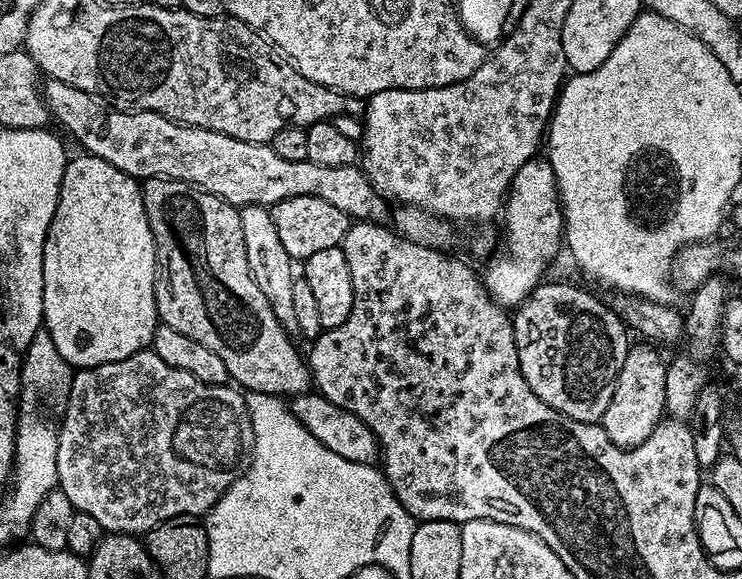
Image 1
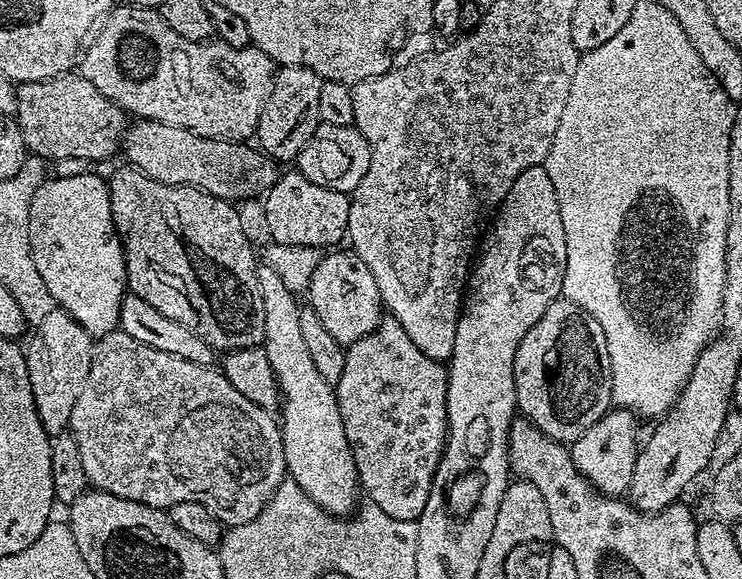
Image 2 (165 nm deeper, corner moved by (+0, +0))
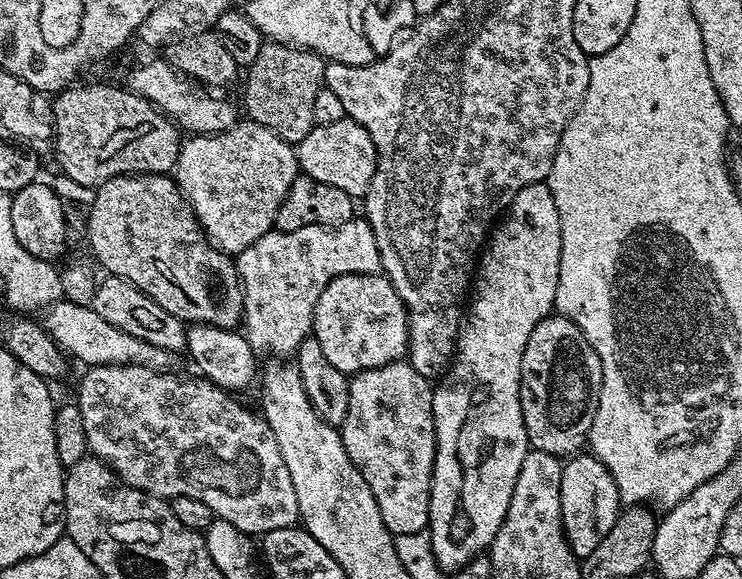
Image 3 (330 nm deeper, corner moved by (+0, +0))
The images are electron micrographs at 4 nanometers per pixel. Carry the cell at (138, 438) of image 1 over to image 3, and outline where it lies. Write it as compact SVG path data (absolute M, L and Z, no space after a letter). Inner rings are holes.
M94 364L87 369L88 372L80 380L80 398L78 405L85 426L86 442L91 455L104 461L124 479L130 486L142 490L149 497L162 496L171 498L174 496L185 496L194 498L206 506L210 506L213 517L233 522L243 521L243 516L248 515L248 520L256 524L260 516L268 515L268 528L290 528L299 521L298 498L294 494L294 482L290 482L290 470L286 470L286 462L282 462L282 450L278 450L278 442L274 442L274 434L270 426L264 420L263 415L251 412L243 408L235 395L229 394L218 385L212 384L205 378L198 380L187 380L184 376L175 376L172 370L157 370L147 368L141 364Z

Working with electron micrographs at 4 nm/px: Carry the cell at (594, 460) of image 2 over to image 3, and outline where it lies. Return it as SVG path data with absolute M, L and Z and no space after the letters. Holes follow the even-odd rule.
M576 454L564 464L562 470L562 486L560 487L560 505L564 533L572 553L578 558L594 554L598 550L598 542L610 534L610 526L620 516L622 505L618 486L610 474L610 470L591 454ZM585 455L585 456L584 456Z

